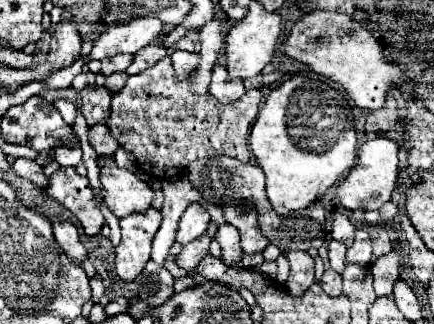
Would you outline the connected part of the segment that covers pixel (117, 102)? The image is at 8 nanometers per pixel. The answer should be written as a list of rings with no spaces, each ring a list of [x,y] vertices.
[[[166,55],[150,69],[130,75],[124,89],[112,95],[106,125],[120,147],[136,157],[140,171],[160,181],[184,175],[188,163],[202,157],[228,155],[242,163],[252,157],[248,135],[262,101],[260,89],[248,89],[236,103],[222,105],[210,93],[194,95],[190,85],[190,75],[184,79],[174,77],[172,59]]]

